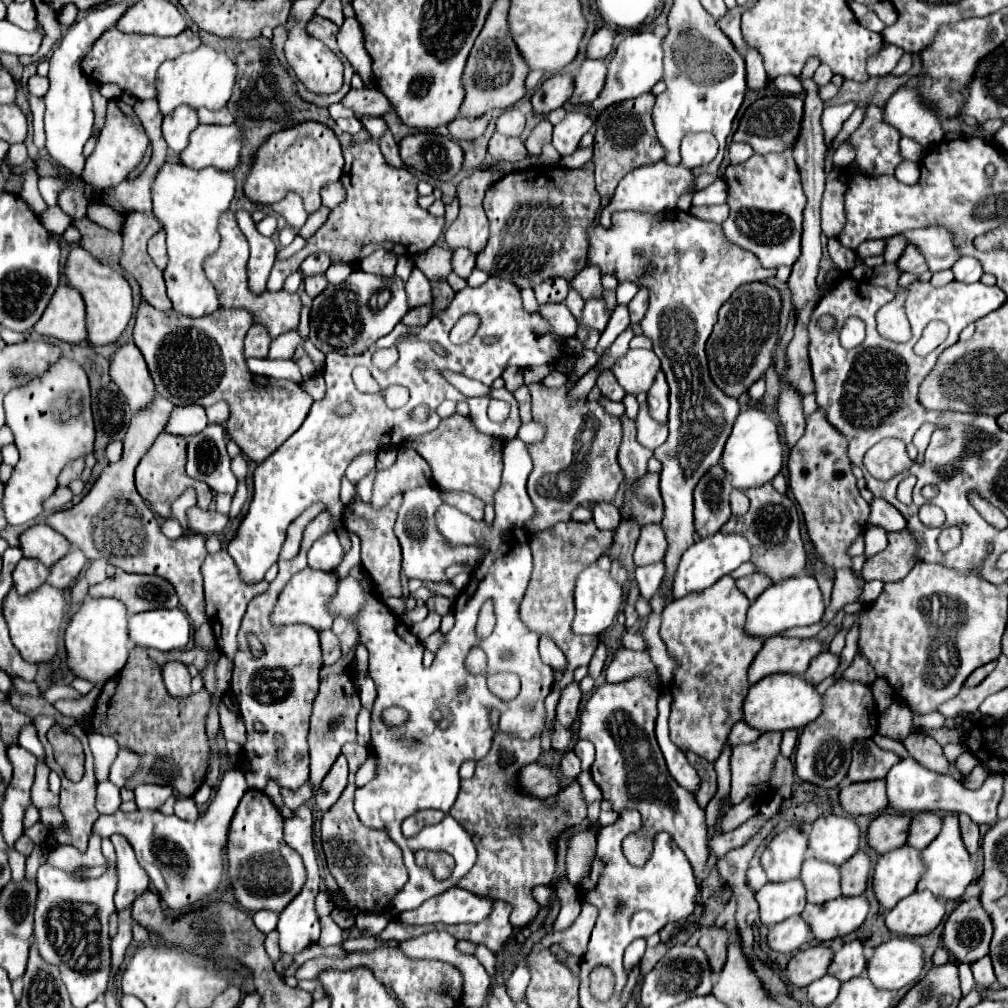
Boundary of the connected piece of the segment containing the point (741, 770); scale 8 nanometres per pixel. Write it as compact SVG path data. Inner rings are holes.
M765 732L751 744L737 744L731 748L731 804L743 802L749 794L757 794L759 800L767 800L769 788L765 786L779 754L779 732Z

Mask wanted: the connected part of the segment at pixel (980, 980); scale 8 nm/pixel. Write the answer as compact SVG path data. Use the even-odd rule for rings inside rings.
M989 956L973 962L971 970L973 970L973 976L975 976L977 984L987 986L987 988L995 984L995 974L993 974L993 966L991 966L991 958Z

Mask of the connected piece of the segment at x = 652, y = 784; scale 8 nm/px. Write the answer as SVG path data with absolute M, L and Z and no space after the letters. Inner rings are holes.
M629 680L625 684L601 684L581 712L579 738L593 742L597 758L591 766L591 776L603 790L603 798L613 804L615 812L623 808L635 808L641 812L641 830L629 834L623 840L623 854L631 866L643 866L653 852L651 842L657 832L669 832L679 848L685 852L697 878L705 876L709 860L705 812L699 808L693 796L685 792L671 776L655 740L659 692L649 688L645 680Z

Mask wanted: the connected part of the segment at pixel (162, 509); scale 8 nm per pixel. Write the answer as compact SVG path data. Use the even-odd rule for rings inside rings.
M161 434L149 448L149 452L141 458L137 472L135 472L135 486L143 500L151 506L151 510L163 518L169 516L169 508L175 498L179 498L187 488L195 488L197 492L197 502L201 510L207 510L213 502L213 492L211 488L195 478L189 478L185 472L185 438L173 436L173 434Z

